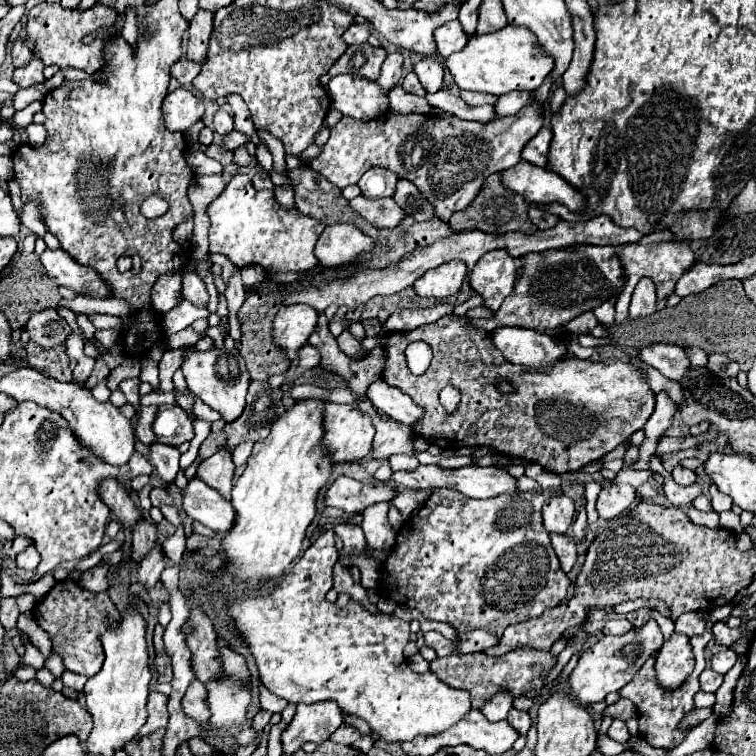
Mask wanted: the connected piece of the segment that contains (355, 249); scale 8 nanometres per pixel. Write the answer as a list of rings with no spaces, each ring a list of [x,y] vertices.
[[[332,223],[326,225],[324,233],[316,241],[314,255],[320,261],[320,265],[342,265],[350,263],[350,259],[358,259],[360,253],[370,251],[374,247],[372,239],[364,235],[356,225],[352,223]]]

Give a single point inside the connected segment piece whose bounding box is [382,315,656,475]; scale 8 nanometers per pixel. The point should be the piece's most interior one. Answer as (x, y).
(562, 419)

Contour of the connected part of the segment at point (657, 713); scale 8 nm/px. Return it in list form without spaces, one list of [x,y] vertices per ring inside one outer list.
[[[726,605],[726,607],[718,607],[718,609],[714,609],[712,613],[708,613],[704,633],[702,633],[702,635],[694,635],[694,637],[690,639],[695,657],[695,667],[694,671],[690,673],[690,677],[688,677],[680,687],[676,687],[676,689],[664,689],[664,687],[660,687],[660,683],[658,683],[658,679],[656,679],[656,671],[654,671],[654,657],[650,657],[650,659],[644,663],[642,671],[638,671],[638,675],[636,675],[626,687],[622,687],[622,689],[618,691],[620,697],[626,697],[626,699],[630,699],[630,701],[636,705],[636,709],[638,709],[640,715],[644,715],[644,717],[650,715],[650,717],[652,717],[652,719],[638,719],[638,723],[640,723],[640,733],[642,733],[642,737],[644,737],[650,745],[658,745],[658,747],[672,749],[672,747],[680,745],[680,743],[684,741],[686,733],[692,729],[692,727],[682,729],[680,723],[682,723],[684,715],[694,709],[694,695],[700,691],[698,675],[700,675],[700,673],[704,671],[704,667],[706,667],[704,649],[706,649],[708,641],[712,639],[712,627],[714,627],[714,623],[724,621],[724,619],[730,615],[730,611],[732,611],[732,605]]]

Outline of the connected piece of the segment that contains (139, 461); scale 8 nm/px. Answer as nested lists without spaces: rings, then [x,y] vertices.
[[[138,452],[133,453],[128,464],[131,468],[132,478],[139,475],[150,475],[153,471],[153,466],[150,462]]]

